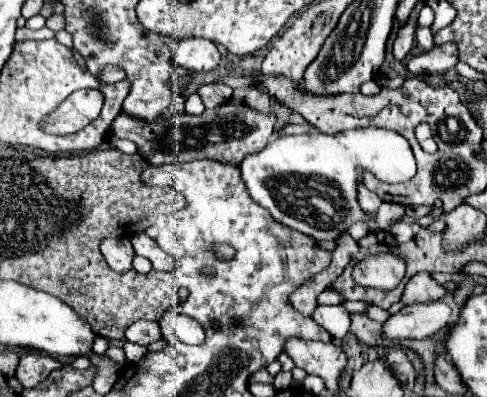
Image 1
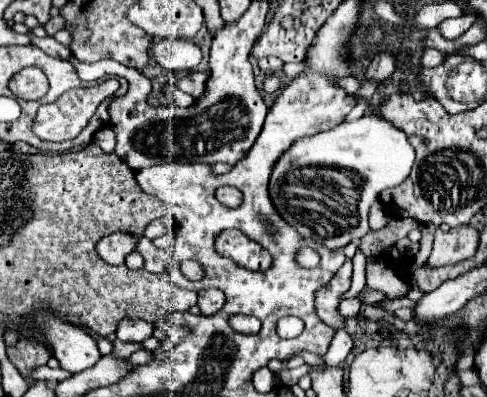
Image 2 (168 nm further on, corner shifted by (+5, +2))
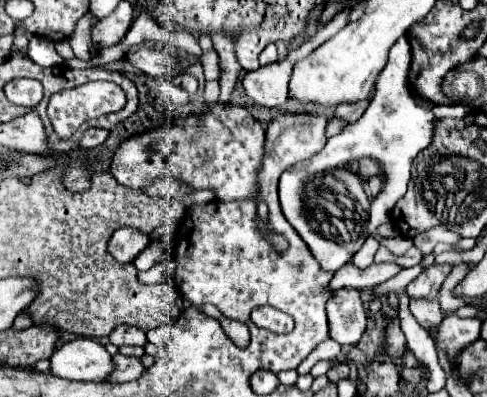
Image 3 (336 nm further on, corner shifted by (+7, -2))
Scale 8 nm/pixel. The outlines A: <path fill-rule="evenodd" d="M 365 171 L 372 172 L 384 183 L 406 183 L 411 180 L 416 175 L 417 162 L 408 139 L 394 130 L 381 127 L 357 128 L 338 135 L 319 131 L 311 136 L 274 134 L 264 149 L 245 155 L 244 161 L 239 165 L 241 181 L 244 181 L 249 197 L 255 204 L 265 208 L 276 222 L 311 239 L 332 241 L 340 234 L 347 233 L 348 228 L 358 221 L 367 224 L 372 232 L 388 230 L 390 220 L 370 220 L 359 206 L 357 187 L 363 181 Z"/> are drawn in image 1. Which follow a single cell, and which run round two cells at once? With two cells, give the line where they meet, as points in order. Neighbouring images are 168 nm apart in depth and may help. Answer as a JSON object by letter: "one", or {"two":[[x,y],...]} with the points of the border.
{"A":"one"}

